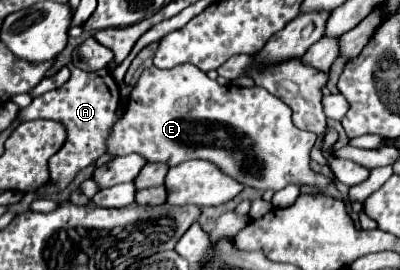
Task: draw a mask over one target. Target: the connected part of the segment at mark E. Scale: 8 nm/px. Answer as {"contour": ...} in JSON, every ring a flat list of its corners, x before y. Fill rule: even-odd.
{"contour":[[177,65,175,69,145,69,131,93,131,101,125,107,125,113,115,123,111,137,109,137,109,151,111,155,129,155,139,153,147,161,167,163,175,167,189,159,205,159,215,163,223,173,231,175,239,183,255,189,273,189,279,191,291,183,295,185,315,185,325,187,331,179,317,175,309,167,309,149,317,141,315,133,297,129,291,121,291,109,269,91,261,87,235,87,235,85,219,85,217,81,209,79,203,71,195,65]]}

